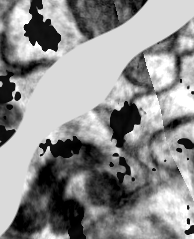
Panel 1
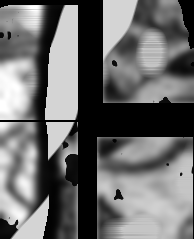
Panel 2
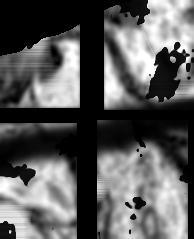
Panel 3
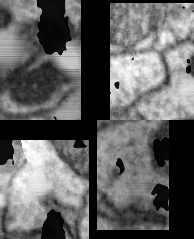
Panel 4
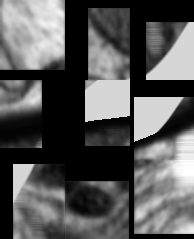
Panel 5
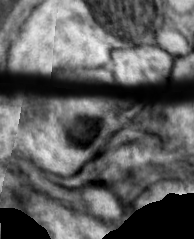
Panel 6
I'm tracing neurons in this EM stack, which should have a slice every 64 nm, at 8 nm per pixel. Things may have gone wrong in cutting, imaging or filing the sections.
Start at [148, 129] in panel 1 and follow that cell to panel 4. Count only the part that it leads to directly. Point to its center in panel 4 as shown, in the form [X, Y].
[128, 76]

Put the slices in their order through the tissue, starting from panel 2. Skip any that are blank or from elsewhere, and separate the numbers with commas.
2, 4, 1, 5, 3, 6

